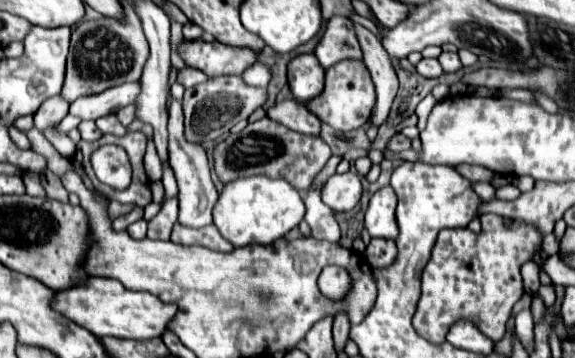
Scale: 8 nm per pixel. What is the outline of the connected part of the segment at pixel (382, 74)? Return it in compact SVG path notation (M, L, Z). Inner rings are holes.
M352 23L354 25L354 33L358 37L358 43L364 51L364 63L372 75L372 81L376 85L376 113L372 119L372 125L382 125L388 117L392 99L398 91L398 79L392 67L392 61L388 57L388 53L384 51L384 47L380 45L380 39L376 35L372 35L366 27Z

